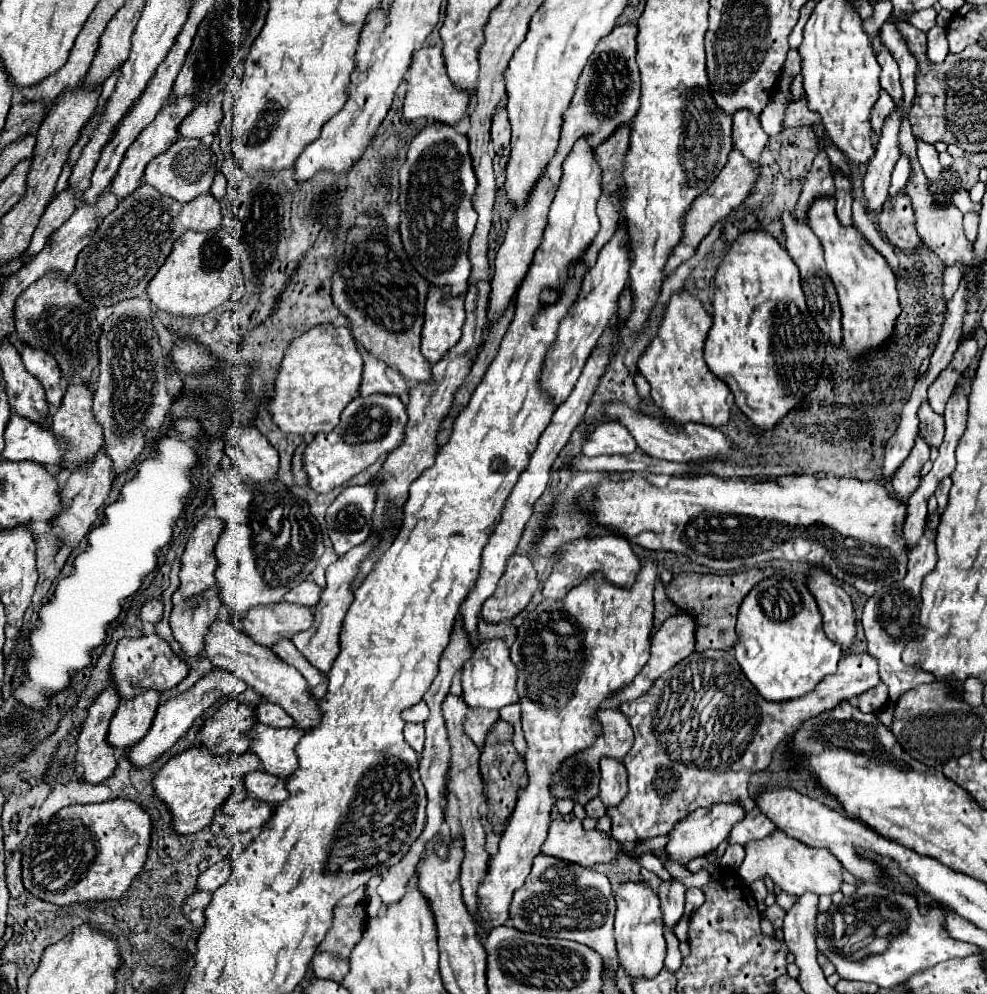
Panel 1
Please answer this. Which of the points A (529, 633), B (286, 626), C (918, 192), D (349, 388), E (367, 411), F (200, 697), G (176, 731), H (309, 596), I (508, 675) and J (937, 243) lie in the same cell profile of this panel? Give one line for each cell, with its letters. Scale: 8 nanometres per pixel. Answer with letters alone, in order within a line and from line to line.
A
B
C J
D
E
F G
H
I

